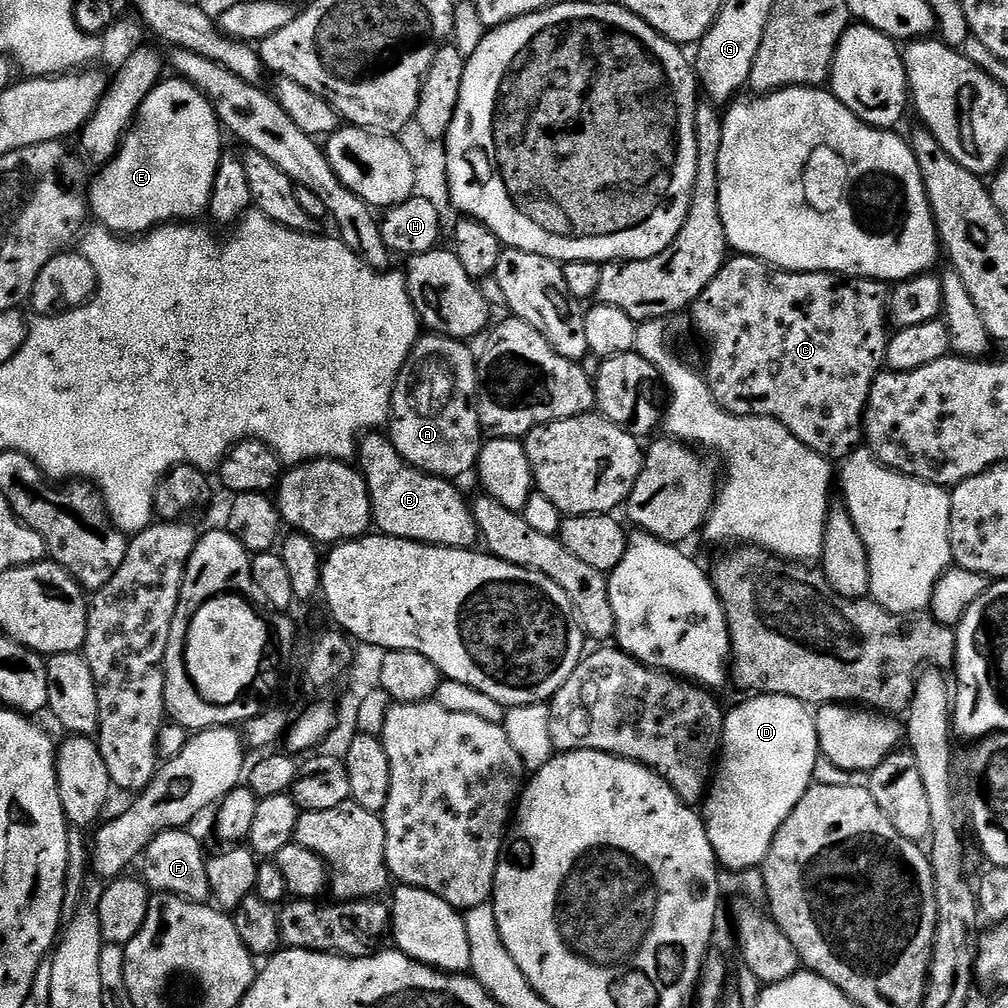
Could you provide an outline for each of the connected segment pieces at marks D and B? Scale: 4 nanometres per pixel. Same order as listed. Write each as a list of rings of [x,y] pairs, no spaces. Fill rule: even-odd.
[[[756,694],[748,698],[745,704],[738,705],[733,712],[729,711],[725,715],[724,741],[720,743],[718,763],[710,781],[708,794],[702,801],[704,828],[708,831],[710,846],[716,855],[716,863],[721,869],[727,870],[729,868],[732,874],[759,869],[768,856],[770,846],[774,842],[774,834],[782,826],[782,822],[786,822],[786,818],[790,818],[794,806],[798,806],[798,802],[802,798],[806,787],[806,781],[804,781],[804,712],[806,712],[806,705],[801,700],[795,700],[789,696],[765,696],[763,694]]]
[[[368,434],[358,444],[358,467],[364,476],[366,486],[370,490],[372,503],[372,519],[375,527],[383,535],[413,540],[419,544],[433,544],[439,548],[471,548],[477,547],[480,531],[474,522],[471,503],[455,488],[451,479],[443,476],[427,476],[410,466],[398,454],[391,440],[384,434]]]

